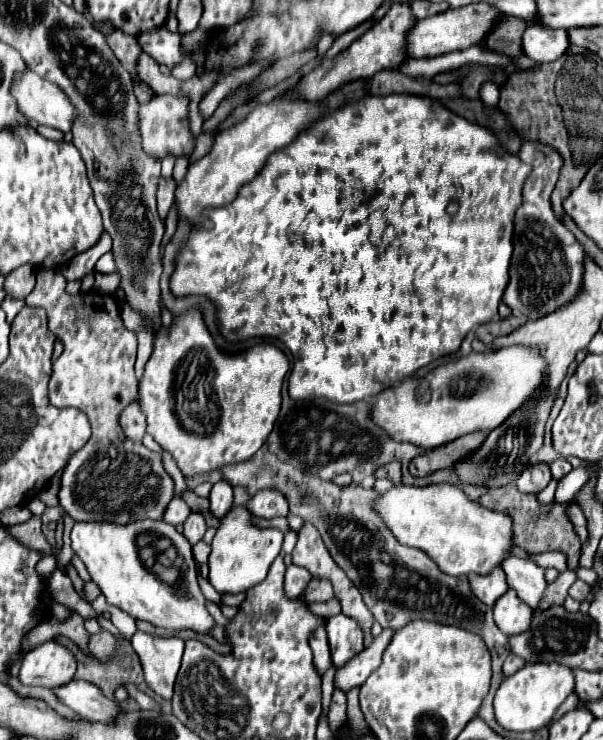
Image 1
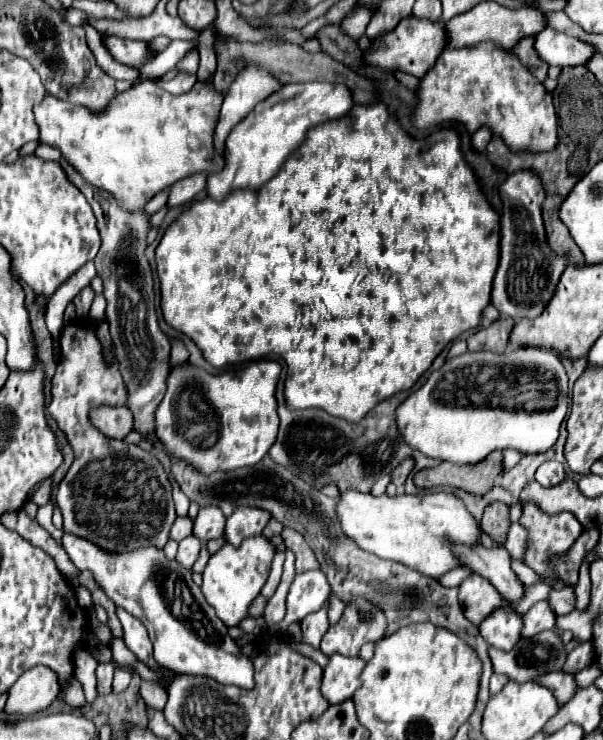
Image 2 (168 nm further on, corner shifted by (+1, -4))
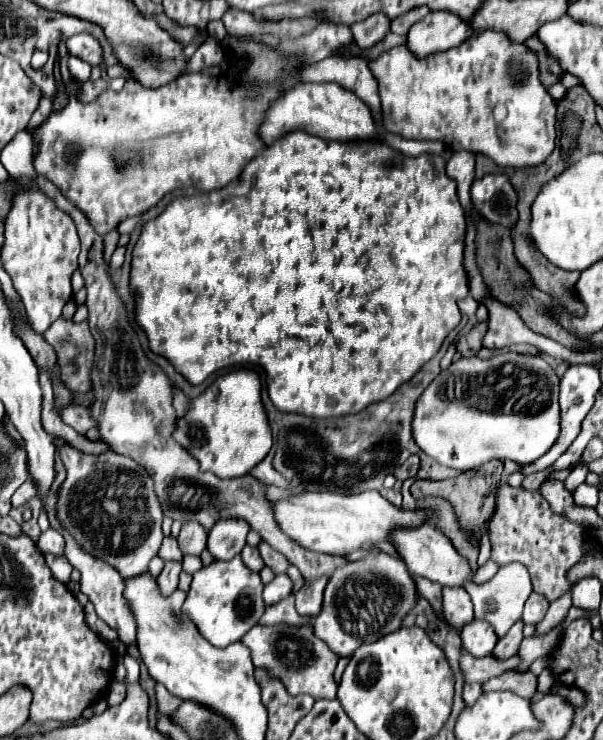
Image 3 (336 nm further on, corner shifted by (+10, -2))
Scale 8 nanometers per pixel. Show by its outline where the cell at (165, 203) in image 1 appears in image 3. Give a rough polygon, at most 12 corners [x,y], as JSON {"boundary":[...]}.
{"boundary":[[126,246],[118,247],[111,256],[110,274],[122,266]]}

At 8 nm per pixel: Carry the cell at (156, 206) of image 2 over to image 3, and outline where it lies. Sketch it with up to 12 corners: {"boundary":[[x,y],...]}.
{"boundary":[[116,228],[105,235],[104,258],[110,261],[118,246],[120,234]]}

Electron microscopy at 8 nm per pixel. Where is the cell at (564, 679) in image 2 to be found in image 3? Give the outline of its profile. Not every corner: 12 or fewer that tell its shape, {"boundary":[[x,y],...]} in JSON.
{"boundary":[[510,670],[482,684],[482,692],[536,694],[536,676]]}

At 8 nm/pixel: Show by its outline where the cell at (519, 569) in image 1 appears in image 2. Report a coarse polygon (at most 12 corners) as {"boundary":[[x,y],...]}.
{"boundary":[[461,548],[463,564],[509,602],[525,596],[505,548]]}

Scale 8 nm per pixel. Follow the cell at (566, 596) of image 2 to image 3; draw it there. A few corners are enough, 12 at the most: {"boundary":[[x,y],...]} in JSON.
{"boundary":[[532,592],[522,622],[538,624],[546,616],[548,600]]}

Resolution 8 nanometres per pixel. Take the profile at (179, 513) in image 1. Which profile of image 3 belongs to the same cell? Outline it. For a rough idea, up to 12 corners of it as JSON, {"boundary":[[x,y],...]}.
{"boundary":[[166,536],[158,556],[182,562],[176,538]]}

